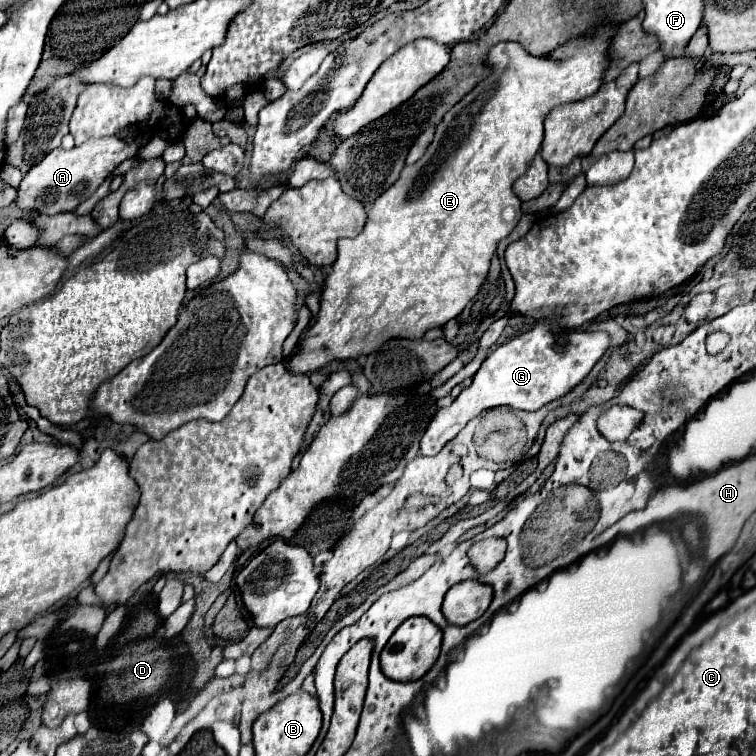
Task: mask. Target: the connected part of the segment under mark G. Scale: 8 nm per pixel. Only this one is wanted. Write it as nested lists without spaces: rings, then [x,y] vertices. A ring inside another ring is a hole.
[[[549,323],[537,325],[531,331],[513,337],[511,341],[499,345],[489,353],[479,371],[473,377],[473,383],[461,391],[461,395],[443,409],[437,409],[425,435],[421,437],[421,455],[437,455],[445,443],[449,443],[473,417],[481,415],[487,409],[499,405],[523,411],[537,411],[543,405],[561,399],[577,383],[581,383],[593,365],[609,347],[607,333],[587,333],[587,331],[551,331]]]

